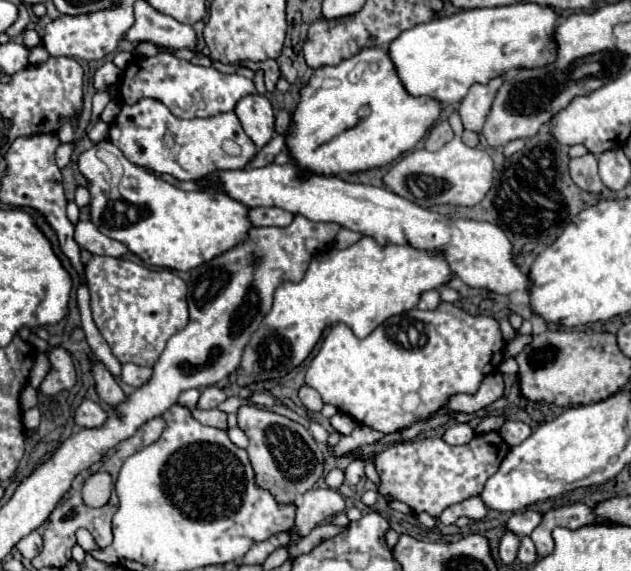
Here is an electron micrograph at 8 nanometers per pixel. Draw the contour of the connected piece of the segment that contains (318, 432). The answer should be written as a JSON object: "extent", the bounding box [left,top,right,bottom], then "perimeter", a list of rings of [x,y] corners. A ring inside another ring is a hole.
{"extent":[309,421,331,449],"perimeter":[[[311,421],[311,427],[309,427],[309,431],[311,431],[311,435],[313,435],[313,439],[317,441],[317,443],[321,443],[321,445],[325,445],[327,449],[331,449],[329,445],[327,445],[327,431],[325,431],[325,427],[321,427],[317,421]]]}

